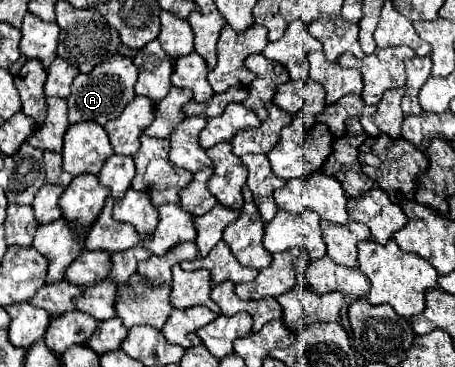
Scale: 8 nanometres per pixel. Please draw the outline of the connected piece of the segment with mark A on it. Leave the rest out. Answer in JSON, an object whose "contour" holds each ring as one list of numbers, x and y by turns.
{"contour":[[111,55,103,63,99,63,91,73,77,75,71,85,71,95,67,99,69,107,69,123,77,121,97,121,105,125,113,117,119,117,121,109,135,97,135,81,137,81,137,67,131,57]]}

